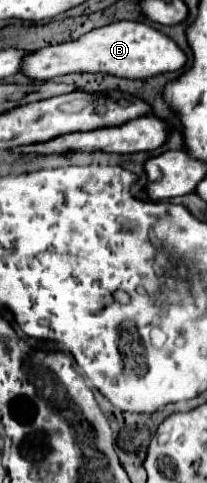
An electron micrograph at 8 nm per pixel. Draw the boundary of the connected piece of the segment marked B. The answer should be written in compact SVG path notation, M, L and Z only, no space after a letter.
M116 21L106 27L92 29L76 41L52 45L34 51L26 57L22 73L34 81L50 81L66 73L108 73L126 79L148 79L164 73L178 71L186 65L188 55L178 47L178 43L166 33L138 21Z

